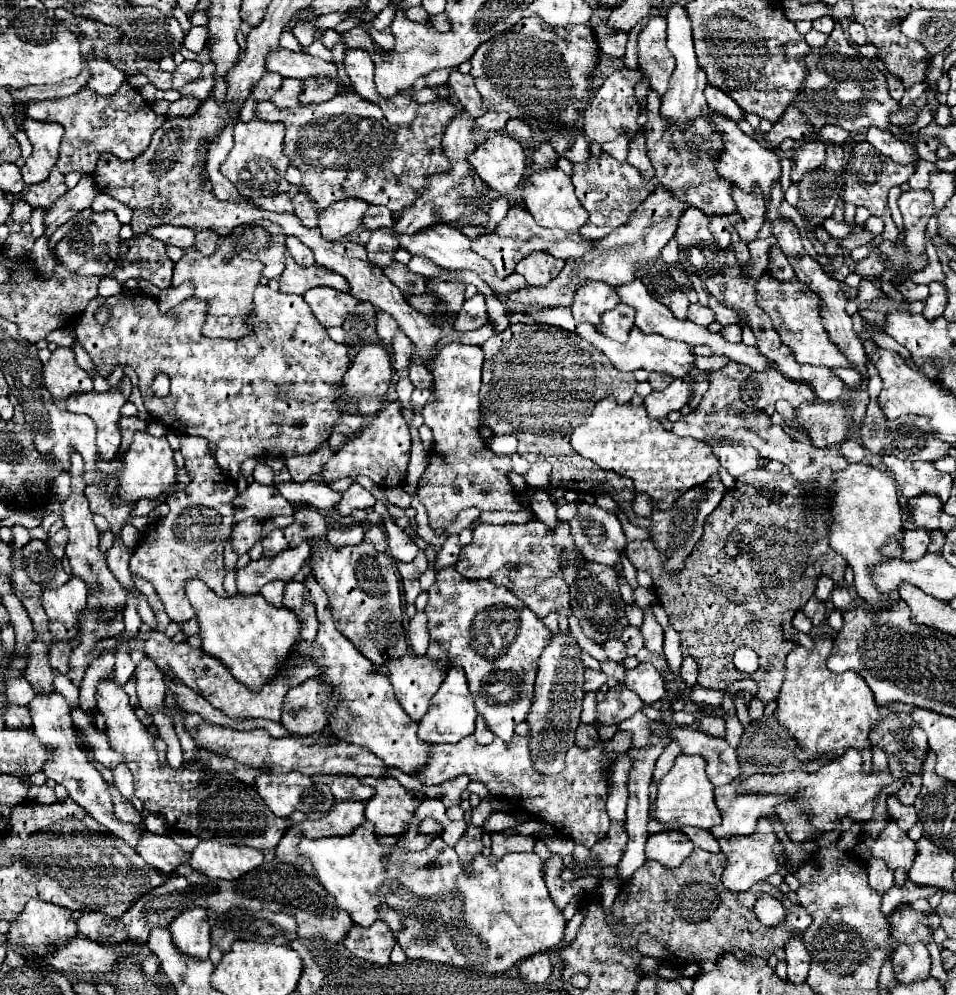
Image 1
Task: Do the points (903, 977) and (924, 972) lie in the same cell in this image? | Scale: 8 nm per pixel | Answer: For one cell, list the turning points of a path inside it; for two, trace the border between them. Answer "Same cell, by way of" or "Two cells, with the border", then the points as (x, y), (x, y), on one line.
Same cell, by way of (913, 971)

